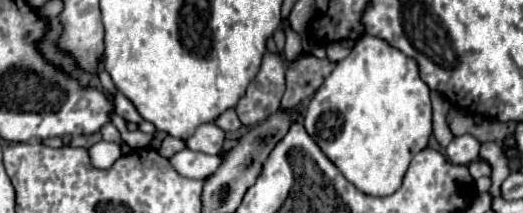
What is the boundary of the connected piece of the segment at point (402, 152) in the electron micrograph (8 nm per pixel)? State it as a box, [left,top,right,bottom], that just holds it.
[304,36,432,196]

